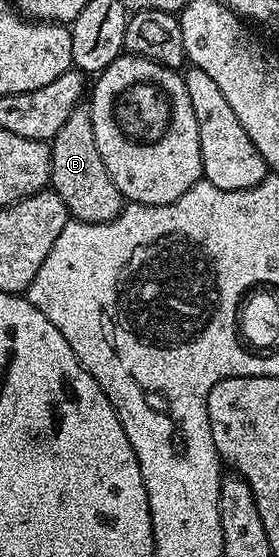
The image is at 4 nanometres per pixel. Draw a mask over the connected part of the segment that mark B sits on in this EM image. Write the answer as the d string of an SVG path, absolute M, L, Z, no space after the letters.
M88 105L77 106L71 112L71 116L67 116L67 124L63 124L63 128L59 128L59 132L51 139L49 155L51 156L49 173L51 188L61 197L63 204L67 204L70 219L79 222L110 222L119 216L123 199L115 180L111 180L111 172L107 172L107 164L103 164L103 156L99 156L99 147L95 144L95 128L91 124Z

